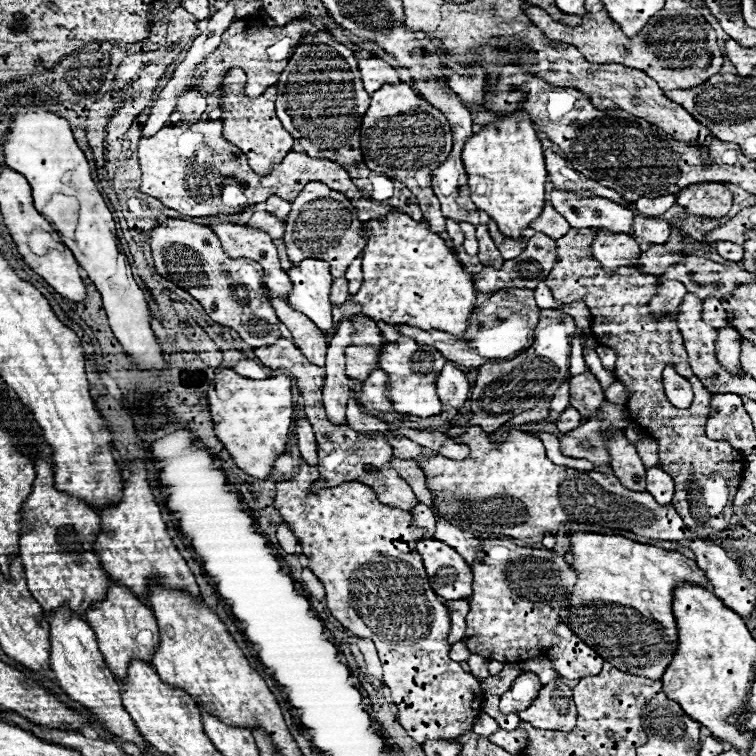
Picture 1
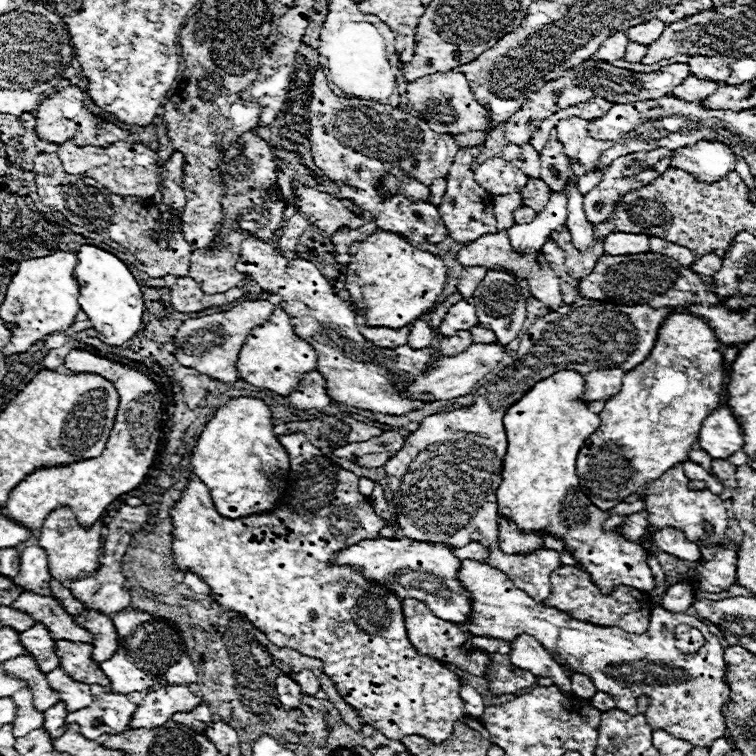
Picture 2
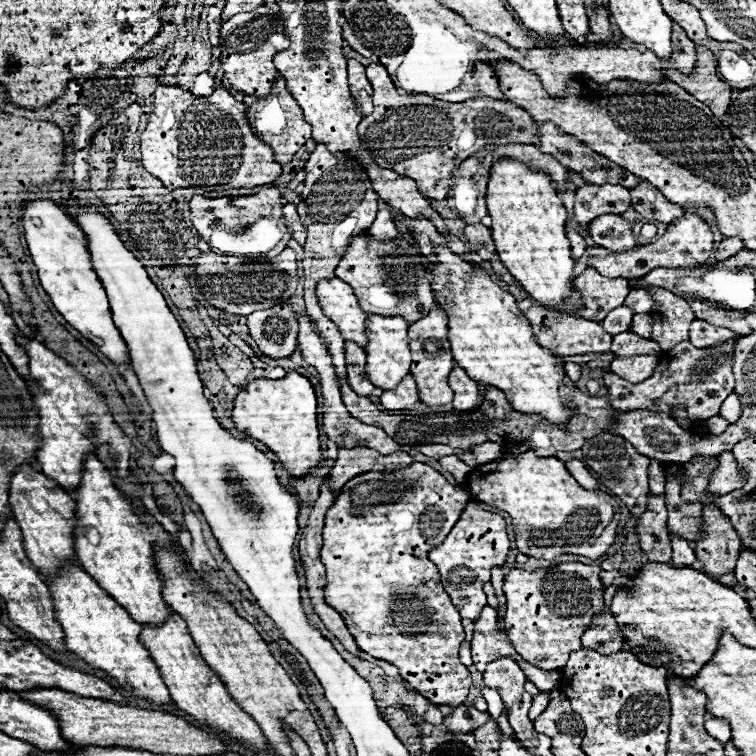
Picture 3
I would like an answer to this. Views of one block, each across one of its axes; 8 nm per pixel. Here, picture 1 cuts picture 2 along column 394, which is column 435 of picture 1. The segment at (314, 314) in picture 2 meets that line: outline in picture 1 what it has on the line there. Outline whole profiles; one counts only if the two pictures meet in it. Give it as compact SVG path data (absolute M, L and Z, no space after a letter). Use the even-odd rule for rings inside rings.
M400 336L396 342L384 344L380 352L380 368L388 372L388 400L398 414L412 414L430 418L440 414L440 400L436 396L436 376L446 364L444 356L434 346L420 346L408 336Z

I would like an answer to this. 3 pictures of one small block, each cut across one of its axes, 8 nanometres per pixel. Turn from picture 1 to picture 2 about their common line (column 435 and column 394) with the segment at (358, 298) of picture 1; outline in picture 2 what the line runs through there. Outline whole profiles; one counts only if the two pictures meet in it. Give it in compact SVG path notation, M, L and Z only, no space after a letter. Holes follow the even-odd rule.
M378 230L362 242L350 246L352 262L348 264L348 274L344 288L350 292L354 302L364 308L366 322L370 326L402 328L418 320L430 308L444 290L448 268L442 258L412 246L402 236L390 230Z

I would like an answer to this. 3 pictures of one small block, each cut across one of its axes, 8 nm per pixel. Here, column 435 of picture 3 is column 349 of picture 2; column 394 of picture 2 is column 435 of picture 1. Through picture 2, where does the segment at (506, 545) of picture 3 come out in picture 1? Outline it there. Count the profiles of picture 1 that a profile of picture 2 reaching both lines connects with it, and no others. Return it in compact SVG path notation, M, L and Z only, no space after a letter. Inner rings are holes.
M420 540L420 544L416 544L416 552L420 552L428 580L432 584L432 590L444 598L444 600L462 600L468 598L472 594L472 570L470 566L464 562L464 558L450 548L448 544L444 544L442 540Z

